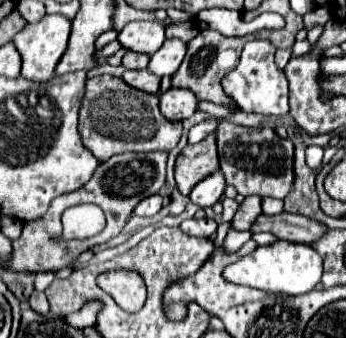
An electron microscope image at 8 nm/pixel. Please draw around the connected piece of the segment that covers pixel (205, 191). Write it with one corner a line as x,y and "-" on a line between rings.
216,171
216,173
208,175
204,181
200,181
200,183
192,189
190,201
196,203
196,205
200,205
200,207
210,207
210,205
214,205
216,201
220,201
220,197
222,197
222,193
224,193
224,187
226,187
224,177
222,177
220,171

